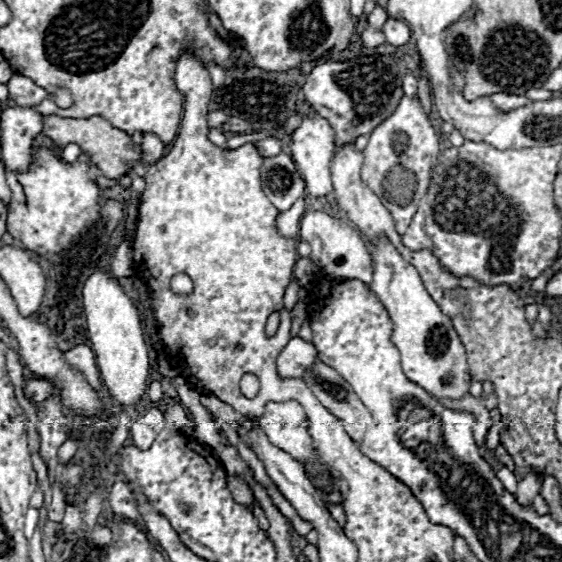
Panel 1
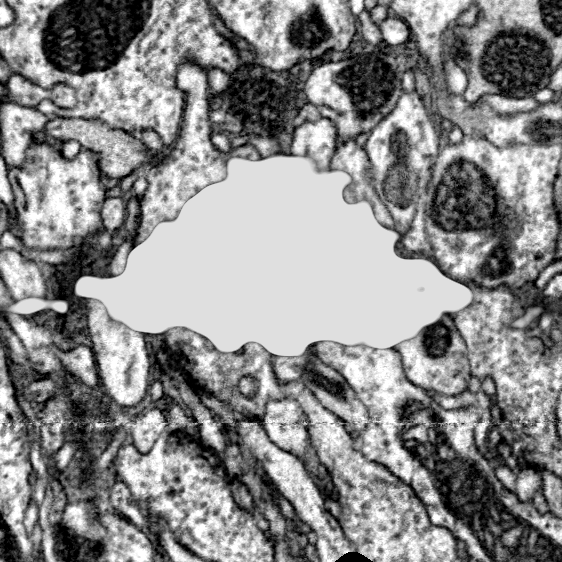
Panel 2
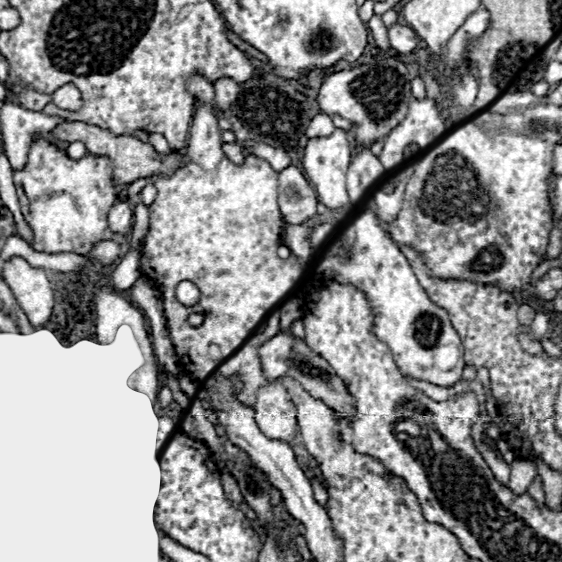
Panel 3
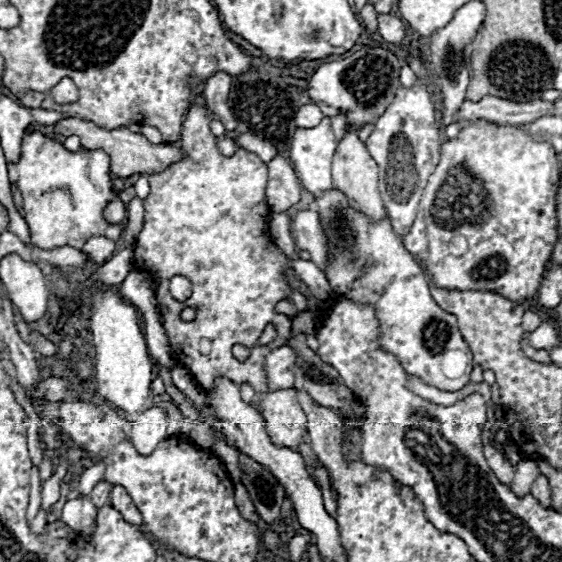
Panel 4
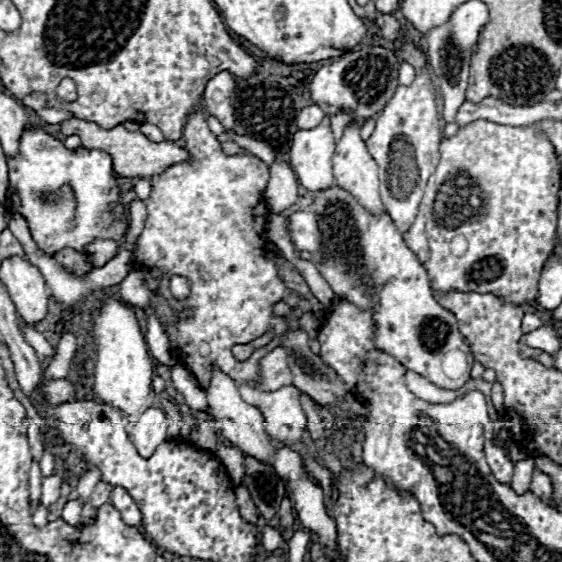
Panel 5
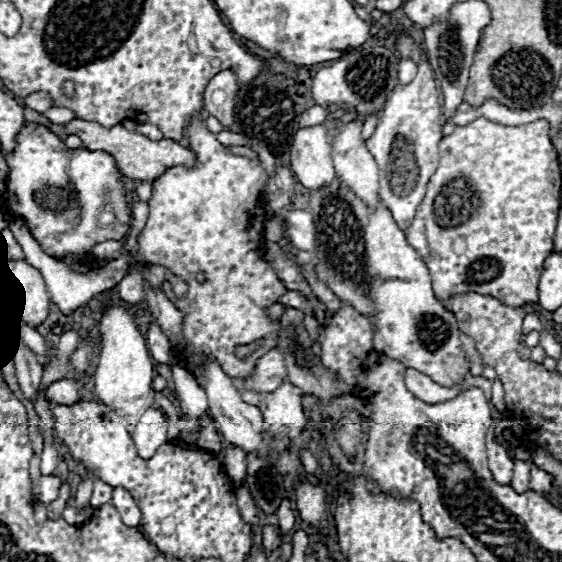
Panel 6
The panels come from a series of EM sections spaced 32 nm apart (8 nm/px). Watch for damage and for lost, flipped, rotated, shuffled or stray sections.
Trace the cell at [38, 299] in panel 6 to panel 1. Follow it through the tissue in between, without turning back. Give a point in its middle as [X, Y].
[24, 276]

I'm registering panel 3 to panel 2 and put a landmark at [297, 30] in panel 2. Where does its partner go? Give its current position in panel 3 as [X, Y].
[306, 38]

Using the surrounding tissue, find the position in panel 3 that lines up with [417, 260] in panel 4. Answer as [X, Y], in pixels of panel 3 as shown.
[406, 250]

